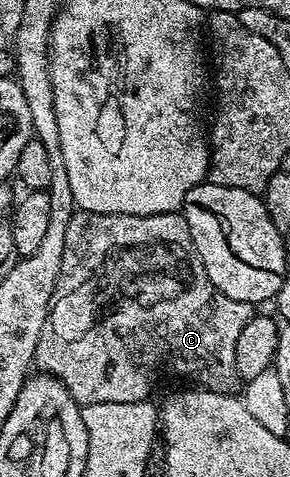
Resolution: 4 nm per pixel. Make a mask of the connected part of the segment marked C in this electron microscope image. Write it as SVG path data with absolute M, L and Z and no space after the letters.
M77 210L67 225L67 235L63 242L63 262L59 270L53 300L49 304L49 316L37 343L35 364L44 375L53 376L71 394L71 398L84 406L93 403L139 403L148 401L153 395L153 387L161 376L178 376L181 380L194 380L206 392L233 394L238 391L239 377L235 370L235 342L243 331L243 326L255 314L254 305L227 298L207 278L207 270L193 245L191 230L180 211L151 214L150 216L112 216Z

